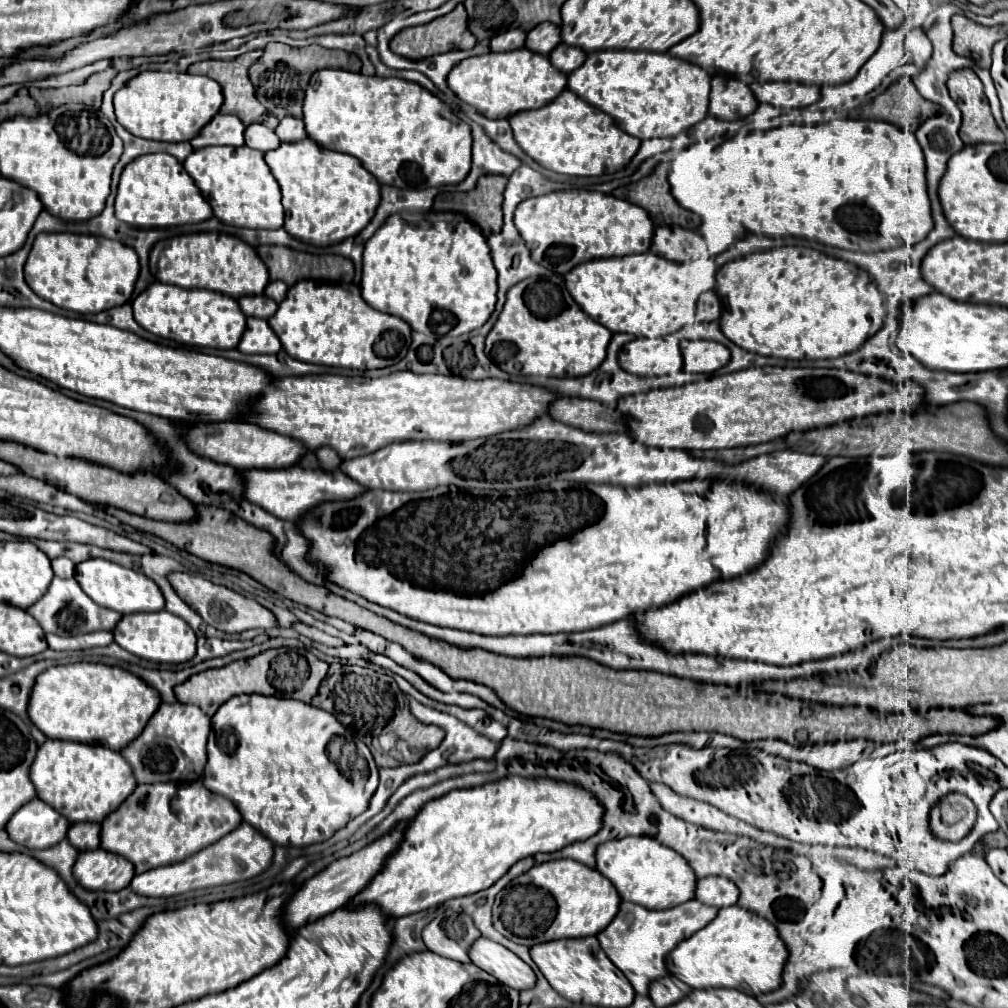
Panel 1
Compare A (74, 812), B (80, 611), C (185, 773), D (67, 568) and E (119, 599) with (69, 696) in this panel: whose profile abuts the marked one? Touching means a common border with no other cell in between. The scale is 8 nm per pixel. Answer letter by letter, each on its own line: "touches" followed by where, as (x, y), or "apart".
A: touches (86, 743)
B: apart
C: touches (142, 728)
D: apart
E: apart

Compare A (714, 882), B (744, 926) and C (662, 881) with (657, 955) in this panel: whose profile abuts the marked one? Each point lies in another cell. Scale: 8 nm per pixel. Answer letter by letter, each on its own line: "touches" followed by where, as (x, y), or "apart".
A: touches (706, 904)
B: touches (686, 938)
C: touches (656, 909)

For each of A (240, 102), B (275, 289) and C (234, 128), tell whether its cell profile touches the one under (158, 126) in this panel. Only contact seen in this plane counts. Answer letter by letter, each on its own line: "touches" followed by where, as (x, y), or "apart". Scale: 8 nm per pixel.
A: touches (215, 80)
B: apart
C: touches (204, 126)

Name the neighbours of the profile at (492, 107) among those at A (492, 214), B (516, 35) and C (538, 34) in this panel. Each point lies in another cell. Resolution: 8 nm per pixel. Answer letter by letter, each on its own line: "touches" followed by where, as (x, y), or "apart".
A: apart
B: touches (507, 50)
C: touches (535, 51)

